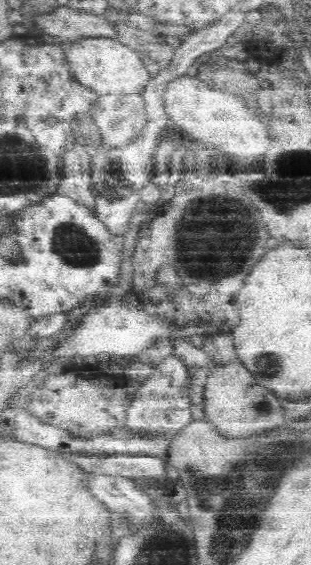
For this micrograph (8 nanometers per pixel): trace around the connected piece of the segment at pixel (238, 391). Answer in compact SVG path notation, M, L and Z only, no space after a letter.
M238 357L227 364L213 365L206 379L204 399L207 421L213 423L217 431L229 438L262 432L289 420L281 407L281 398L272 390L261 386Z

